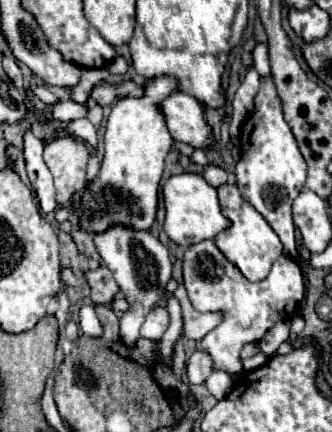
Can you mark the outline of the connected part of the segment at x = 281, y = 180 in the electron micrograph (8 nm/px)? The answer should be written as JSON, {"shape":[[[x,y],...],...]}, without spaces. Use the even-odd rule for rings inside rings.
{"shape":[[[271,77],[261,79],[261,89],[255,97],[255,111],[241,127],[241,141],[243,143],[249,141],[249,149],[247,153],[241,155],[235,167],[237,187],[241,195],[267,219],[273,231],[281,237],[283,253],[295,257],[297,249],[293,237],[295,225],[293,225],[291,205],[305,185],[307,167],[305,167],[305,159],[301,159],[297,141],[293,139],[293,133],[289,131],[289,125],[283,119],[281,99],[273,87]]]}

